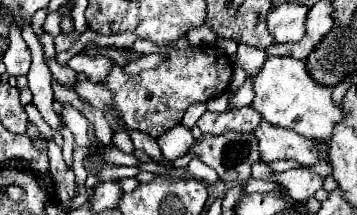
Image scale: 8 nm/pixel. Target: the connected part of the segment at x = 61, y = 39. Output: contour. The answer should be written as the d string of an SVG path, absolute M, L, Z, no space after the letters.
M74 32L74 34L62 34L60 33L55 39L55 52L59 54L64 51L68 51L73 45L76 38L78 38L80 34L78 32Z

